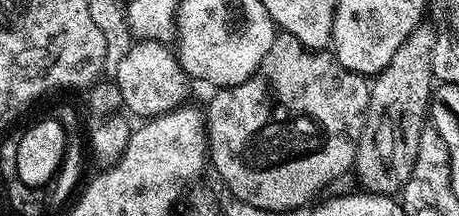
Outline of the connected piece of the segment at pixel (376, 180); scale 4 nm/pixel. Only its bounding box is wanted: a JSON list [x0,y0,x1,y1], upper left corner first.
[353,20,434,196]

